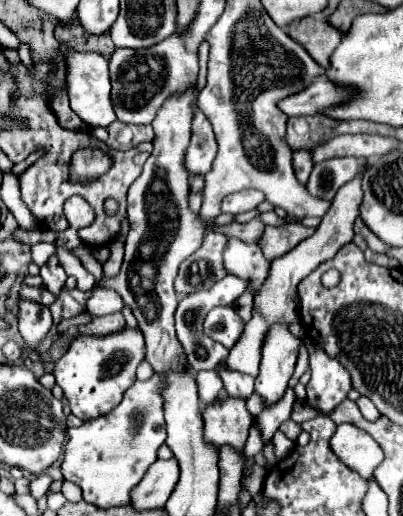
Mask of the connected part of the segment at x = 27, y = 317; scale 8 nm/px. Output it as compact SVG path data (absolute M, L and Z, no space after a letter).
M28 300L18 302L18 306L20 306L20 314L18 314L20 334L22 334L24 342L26 342L26 346L30 348L28 350L28 360L42 362L40 354L36 352L36 348L46 338L48 330L52 328L50 310L46 306L42 306L42 304L28 302Z

